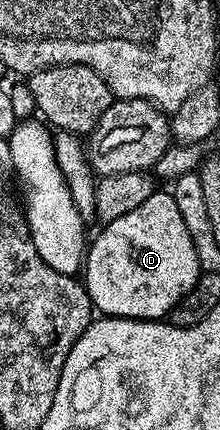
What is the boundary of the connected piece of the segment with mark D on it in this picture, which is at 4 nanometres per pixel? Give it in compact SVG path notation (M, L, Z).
M155 190L147 202L135 206L131 214L115 218L100 229L97 237L92 237L83 261L83 283L94 309L102 317L122 316L128 320L156 320L168 317L170 310L188 294L191 286L202 274L199 258L195 254L195 242L187 234L187 222L175 206L172 191Z

